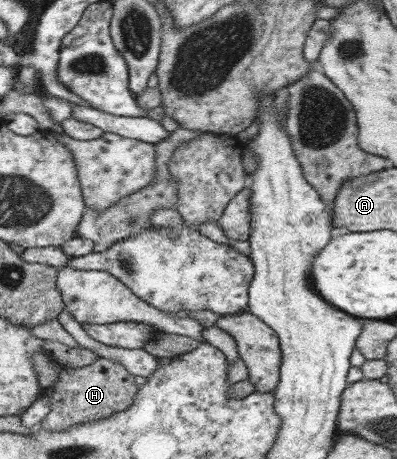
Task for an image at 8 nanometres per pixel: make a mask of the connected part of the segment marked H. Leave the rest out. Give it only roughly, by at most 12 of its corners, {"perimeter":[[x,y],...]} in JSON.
{"perimeter":[[114,360],[60,365],[38,392],[44,429],[98,421],[128,409],[138,389]]}

